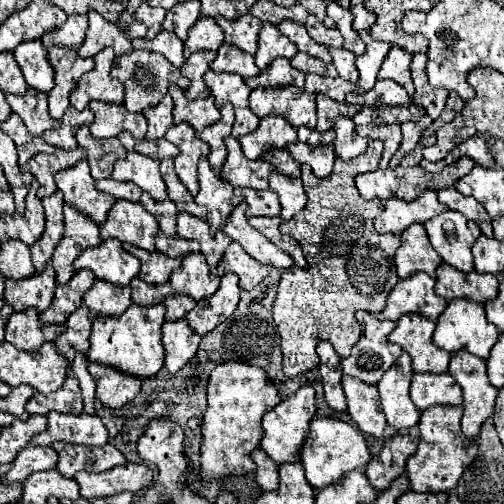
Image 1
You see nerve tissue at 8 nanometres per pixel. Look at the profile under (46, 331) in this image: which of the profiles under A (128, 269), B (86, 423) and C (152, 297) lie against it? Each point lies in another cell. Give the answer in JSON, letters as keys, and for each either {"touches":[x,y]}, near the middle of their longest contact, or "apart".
{"A":"apart","B":"apart","C":"apart"}

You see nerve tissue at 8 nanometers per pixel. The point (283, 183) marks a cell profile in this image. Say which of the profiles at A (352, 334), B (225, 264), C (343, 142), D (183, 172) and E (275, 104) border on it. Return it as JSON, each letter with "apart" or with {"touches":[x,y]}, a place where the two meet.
{"A":{"touches":[304,205]},"B":"apart","C":"apart","D":"apart","E":"apart"}

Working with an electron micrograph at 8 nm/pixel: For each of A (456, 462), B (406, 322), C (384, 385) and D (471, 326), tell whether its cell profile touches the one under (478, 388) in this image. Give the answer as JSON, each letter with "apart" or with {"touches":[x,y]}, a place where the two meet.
{"A":{"touches":[460,425]},"B":{"touches":[449,362]},"C":"apart","D":{"touches":[470,353]}}

